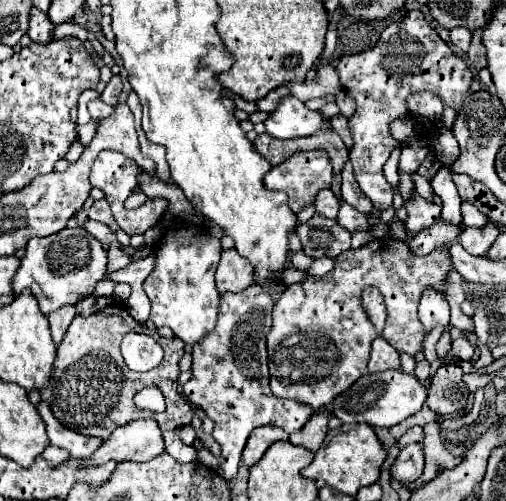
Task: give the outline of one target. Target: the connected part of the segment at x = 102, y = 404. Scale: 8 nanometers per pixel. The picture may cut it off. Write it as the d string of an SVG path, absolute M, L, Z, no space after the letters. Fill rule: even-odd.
M122 305L106 307L104 311L98 311L90 317L80 317L80 315L74 317L72 325L66 331L66 337L58 345L58 355L56 355L54 369L52 369L52 381L48 383L48 387L44 387L40 391L42 399L50 403L54 417L64 427L68 427L76 433L88 435L88 437L108 439L108 435L114 429L118 429L130 421L146 419L146 417L156 419L160 423L162 431L190 425L190 421L192 421L190 405L184 403L178 393L178 375L180 375L178 361L184 355L184 343L176 337L164 339L158 333L154 333L154 329L148 329L144 325L140 325L140 327L144 331L134 329L132 325L126 323L126 309ZM130 331L150 335L162 345L164 359L156 369L152 369L148 373L134 373L126 367L126 363L120 355L120 343L122 343L124 335ZM150 385L164 391L164 397L166 397L164 413L142 411L134 405L134 401L132 401L134 393L138 393L140 389L150 387Z

